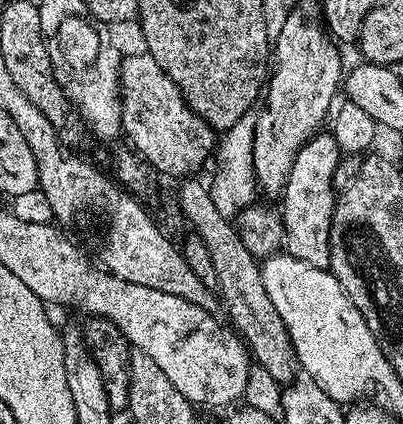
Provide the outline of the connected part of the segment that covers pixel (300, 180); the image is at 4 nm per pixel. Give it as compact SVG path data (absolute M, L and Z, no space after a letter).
M324 133L314 134L297 152L280 196L280 213L285 253L296 256L298 260L304 260L313 267L327 269L331 254L331 220L334 203L337 201L332 177L336 174L342 151L336 144L333 133Z

